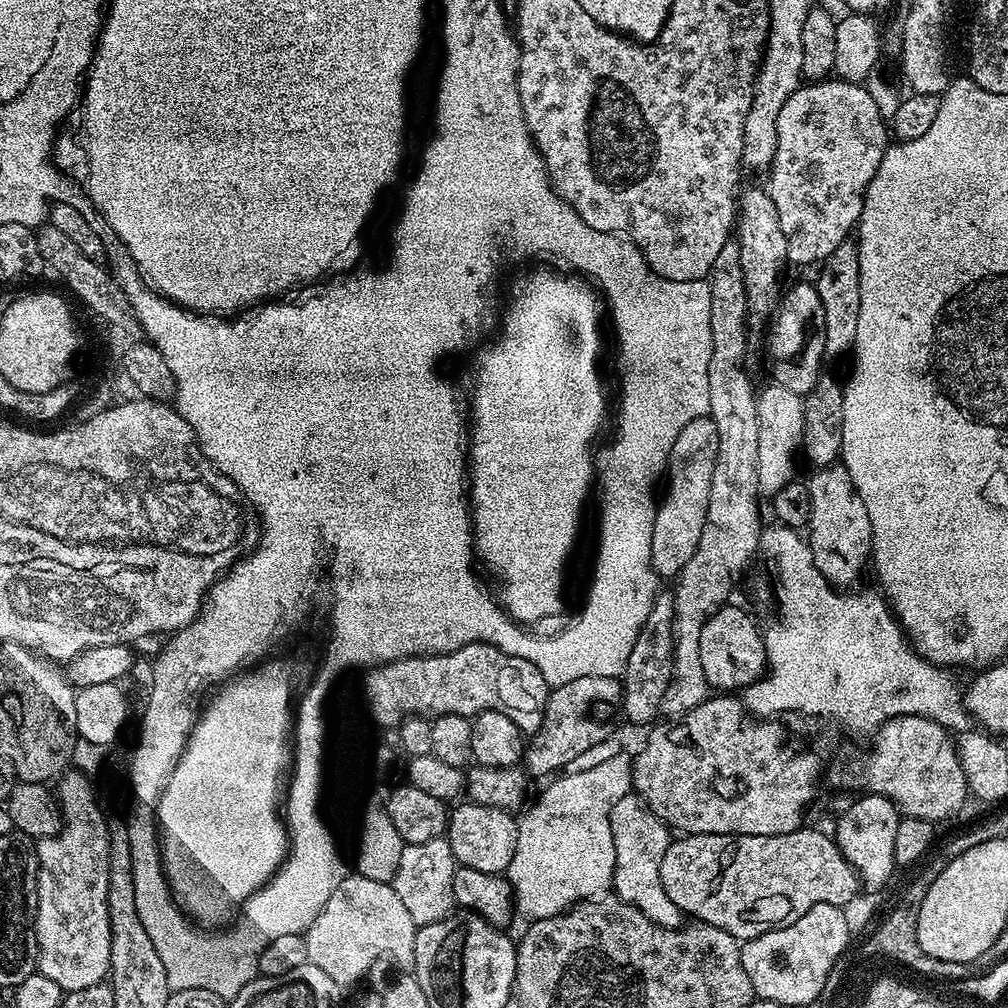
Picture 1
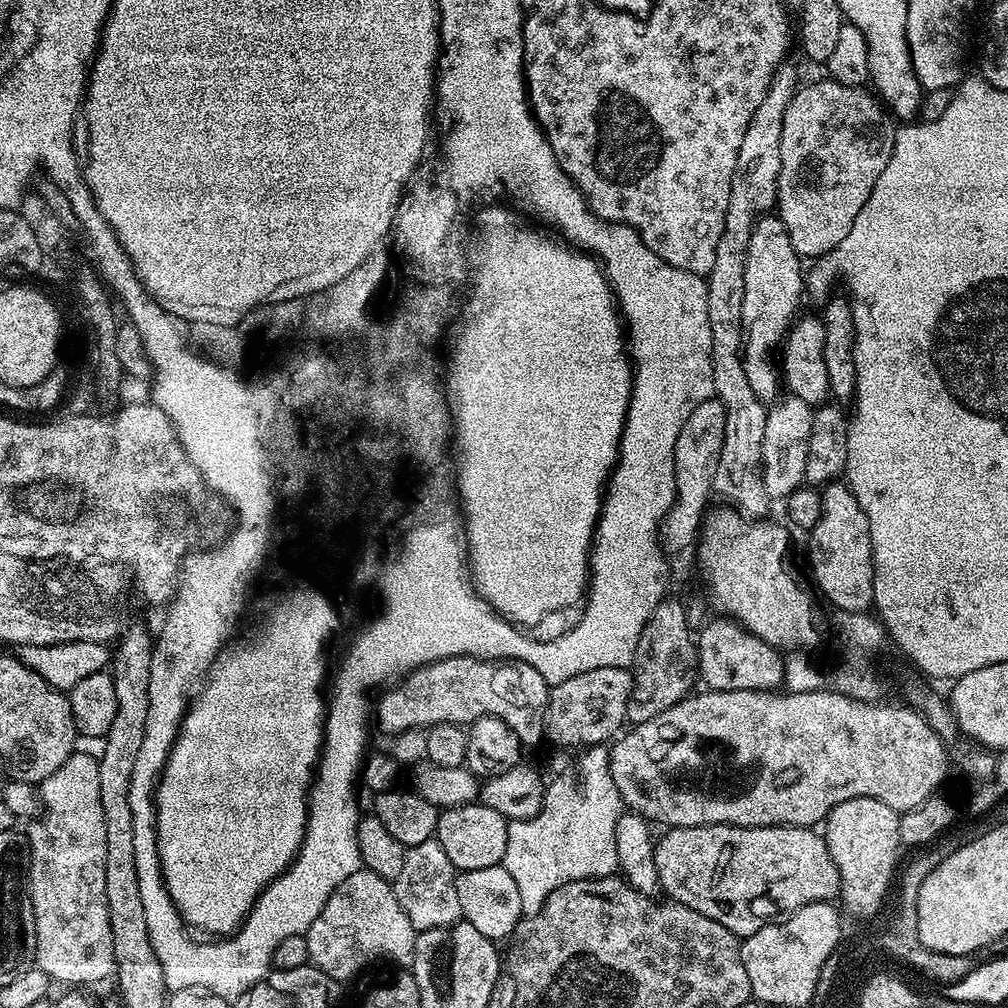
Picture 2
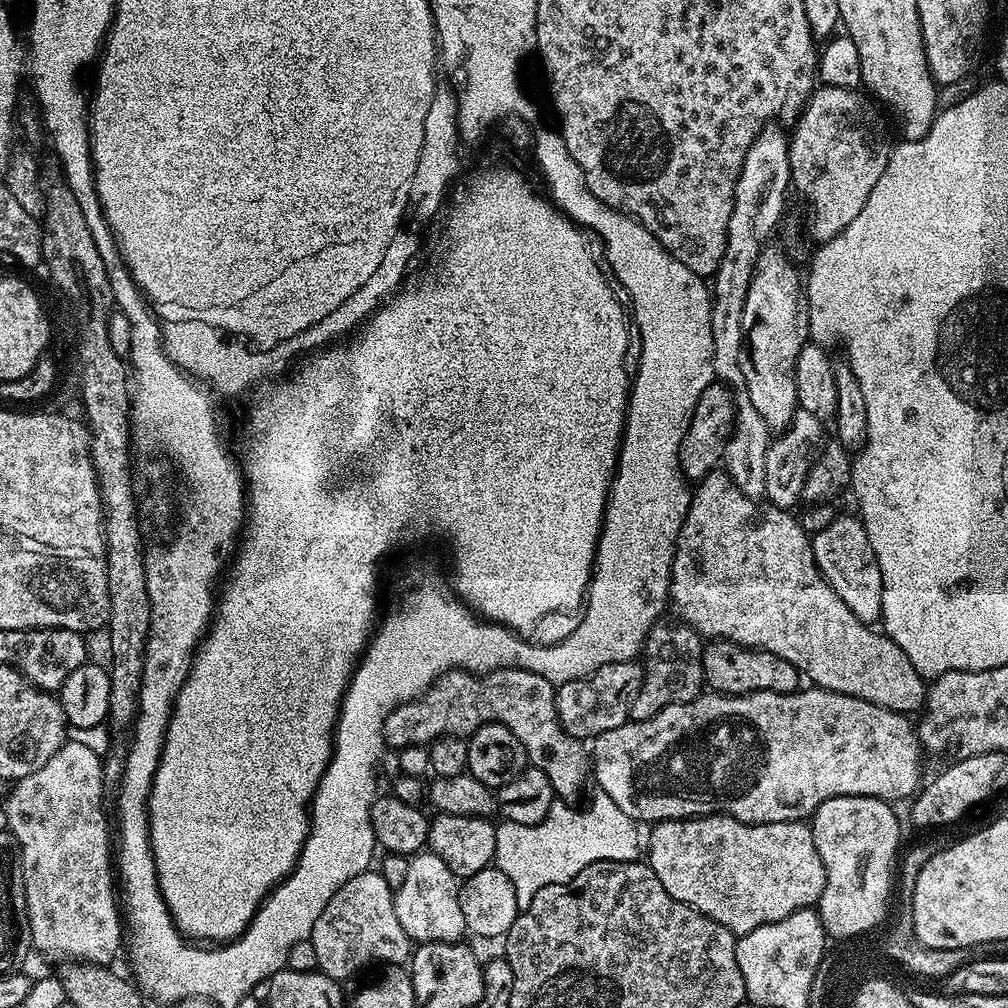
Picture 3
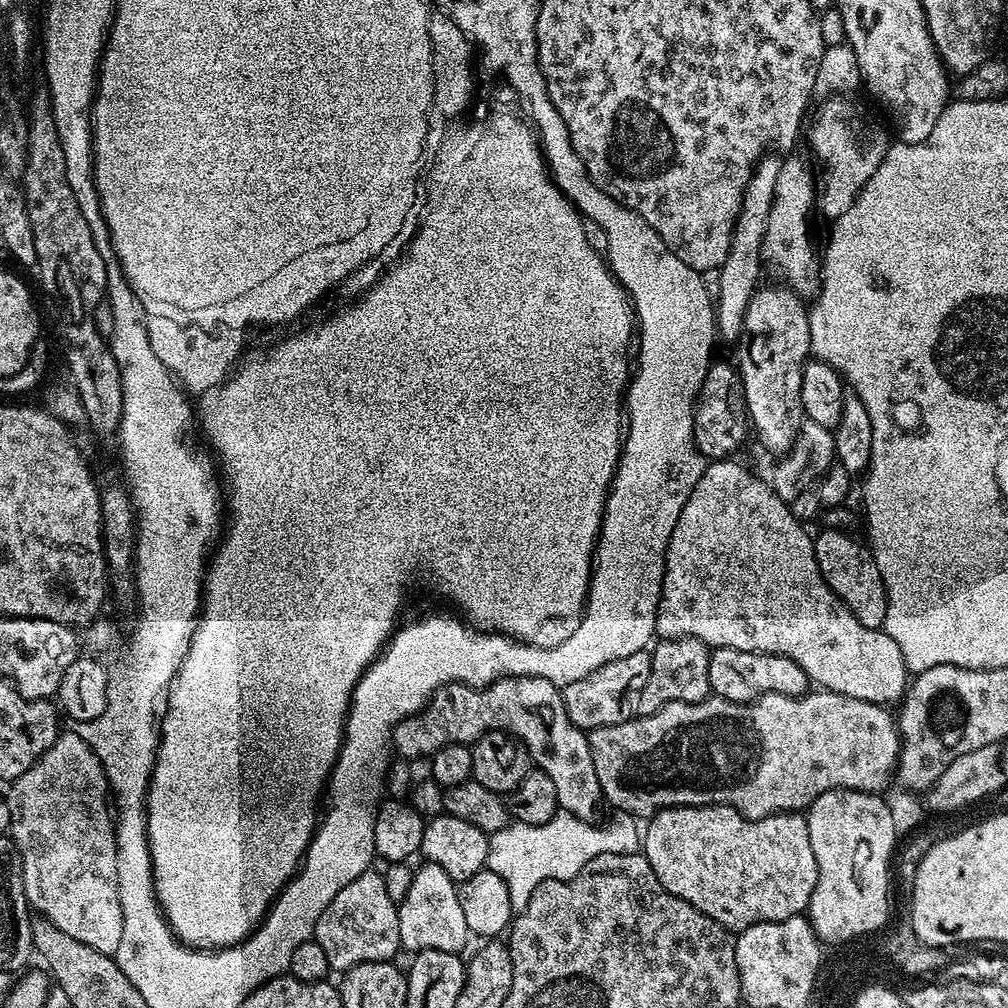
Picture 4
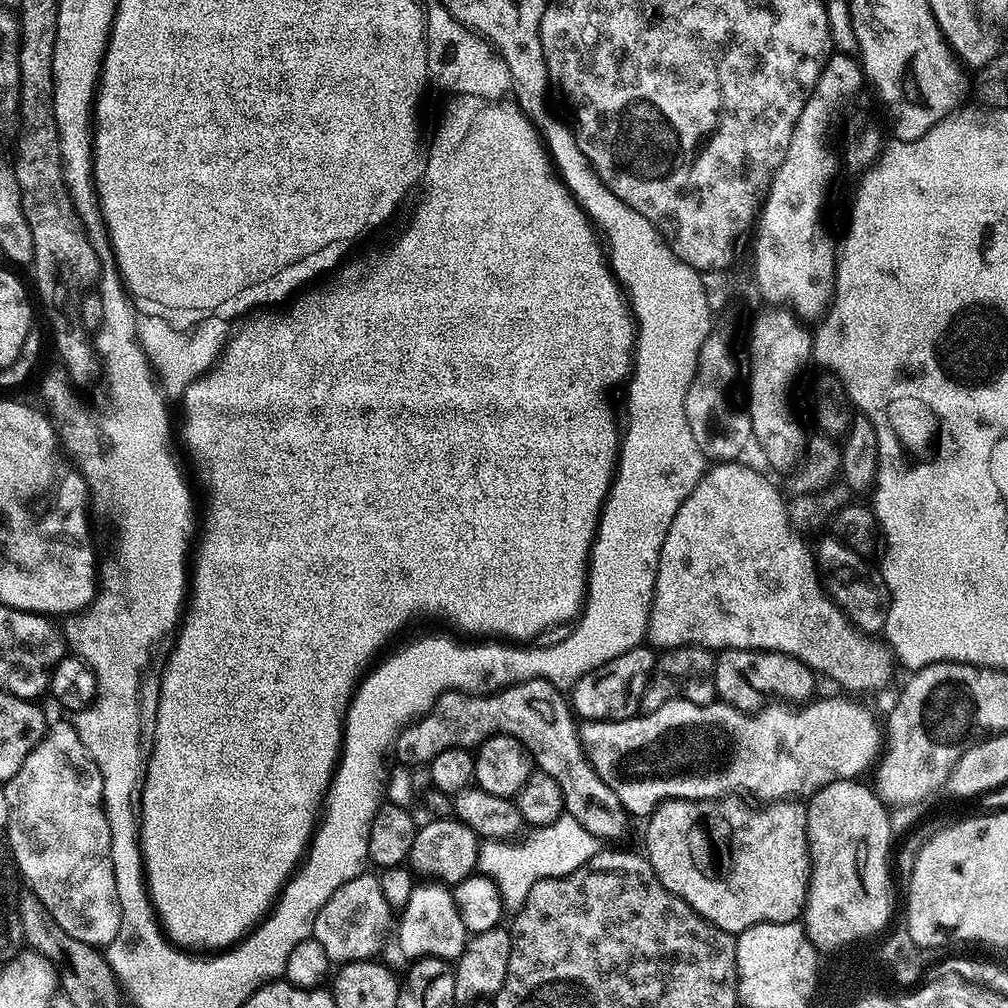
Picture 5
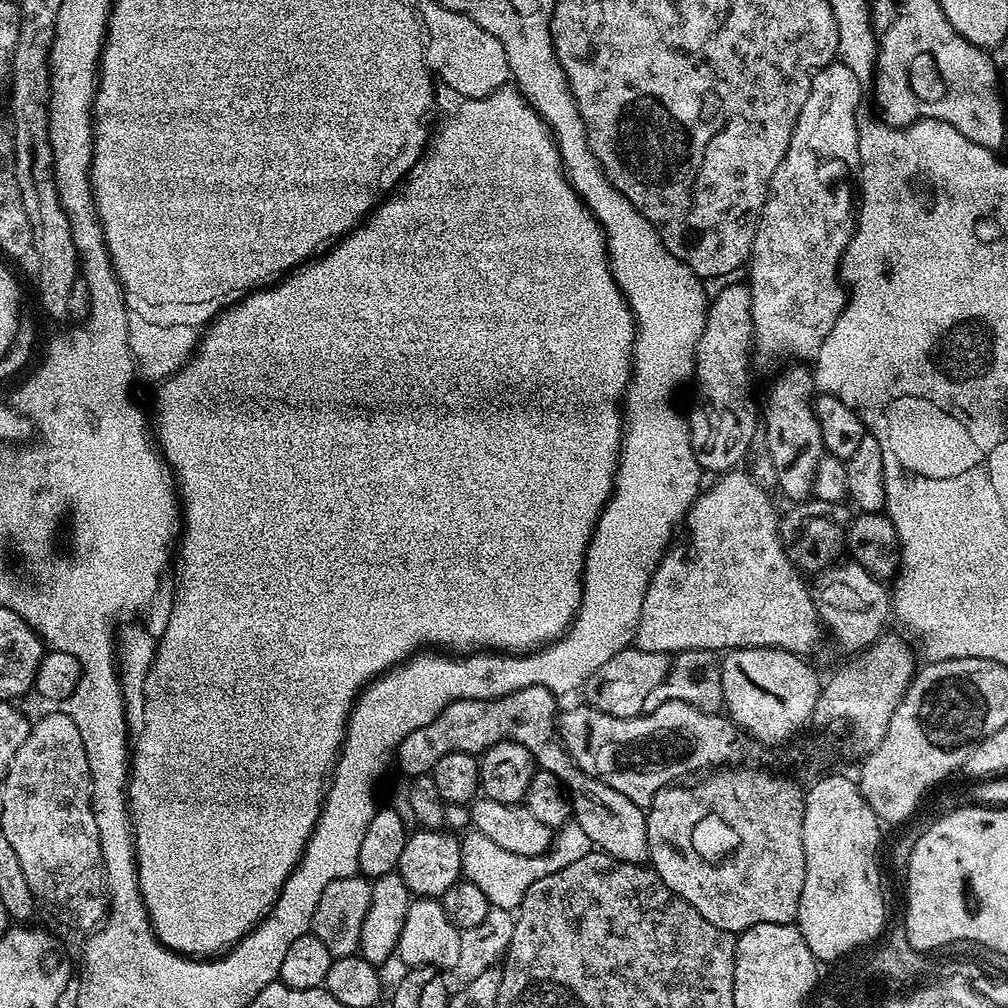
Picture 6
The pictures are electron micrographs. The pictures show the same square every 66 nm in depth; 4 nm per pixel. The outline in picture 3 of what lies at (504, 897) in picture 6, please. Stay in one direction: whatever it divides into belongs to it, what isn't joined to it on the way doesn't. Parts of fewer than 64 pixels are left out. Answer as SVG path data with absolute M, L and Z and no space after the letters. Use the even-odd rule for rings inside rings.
M597 791L597 796L593 798L592 805L589 808L584 808L579 812L576 806L568 802L557 802L552 805L552 811L545 820L538 822L534 826L522 826L518 822L510 822L504 820L496 824L496 858L494 867L502 871L510 878L510 883L514 886L514 893L517 899L517 906L520 910L528 908L530 902L534 902L534 894L538 894L538 890L542 890L542 886L550 886L551 884L565 884L570 878L574 878L574 874L578 874L582 870L586 870L586 866L590 866L596 860L640 860L642 856L642 832L638 829L637 821L632 820L626 814L622 814L622 810L618 810L618 806L614 806L614 798L610 798L603 791Z

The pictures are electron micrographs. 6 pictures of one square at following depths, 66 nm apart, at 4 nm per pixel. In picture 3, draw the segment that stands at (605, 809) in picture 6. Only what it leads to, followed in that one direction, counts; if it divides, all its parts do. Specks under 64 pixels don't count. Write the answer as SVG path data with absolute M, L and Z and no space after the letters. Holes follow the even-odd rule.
M500 668L497 672L485 672L477 674L474 672L466 672L463 670L453 670L450 672L443 672L441 676L436 679L433 684L425 692L416 697L416 699L399 704L391 714L386 718L384 723L384 743L389 749L401 750L406 747L414 747L416 745L427 746L432 741L437 740L442 736L463 736L465 738L471 736L474 730L478 730L483 724L501 724L510 730L514 730L514 734L518 738L518 742L522 742L522 746L528 755L528 763L533 768L543 768L546 778L550 778L550 786L555 790L557 797L564 802L576 802L576 799L584 792L584 783L590 780L590 752L587 747L584 748L577 737L571 736L569 732L560 725L560 719L556 713L556 688L550 682L546 682L546 678L542 678L538 674L534 674L530 670L522 670L521 668Z

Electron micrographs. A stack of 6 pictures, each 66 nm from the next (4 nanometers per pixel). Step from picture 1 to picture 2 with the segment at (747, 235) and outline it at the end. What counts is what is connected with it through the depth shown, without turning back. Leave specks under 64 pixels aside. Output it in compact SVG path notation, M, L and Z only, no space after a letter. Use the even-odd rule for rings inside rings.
M779 215L761 216L750 234L750 246L746 246L746 294L742 298L742 355L750 390L754 390L754 394L758 394L758 398L765 402L775 401L782 388L782 372L778 367L777 357L775 360L772 352L781 351L784 338L801 311L800 299L806 296L806 272L805 269L800 269L800 264L802 257L794 250L794 246L790 246L790 234L786 234L786 226L781 222Z

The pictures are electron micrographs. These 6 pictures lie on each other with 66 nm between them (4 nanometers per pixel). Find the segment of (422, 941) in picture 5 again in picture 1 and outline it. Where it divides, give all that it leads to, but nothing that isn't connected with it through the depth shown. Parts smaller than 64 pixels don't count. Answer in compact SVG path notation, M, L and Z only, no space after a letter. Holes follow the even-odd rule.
M444 836L434 838L430 842L405 844L398 874L394 874L391 886L398 898L402 898L406 911L418 926L438 922L452 915L457 907L452 885L457 867L454 854L450 850L450 842Z

